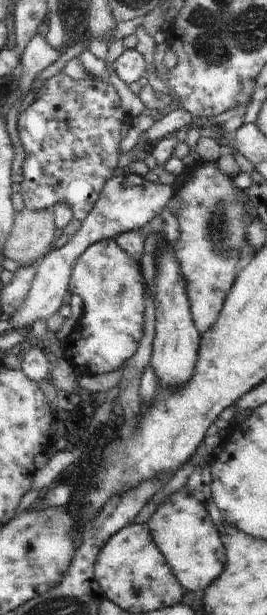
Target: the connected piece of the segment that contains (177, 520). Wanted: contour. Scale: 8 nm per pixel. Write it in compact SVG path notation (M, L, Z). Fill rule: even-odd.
M184 486L163 498L147 525L156 548L164 555L172 574L175 574L185 592L192 593L207 589L220 574L223 574L226 553L217 526L212 522L205 503L198 502L188 494L190 492Z

